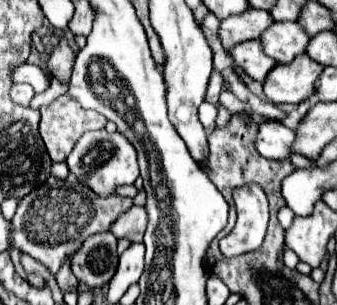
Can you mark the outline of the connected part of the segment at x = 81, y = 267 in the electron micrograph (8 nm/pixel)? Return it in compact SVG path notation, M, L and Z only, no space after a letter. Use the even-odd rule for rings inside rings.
M111 231L91 235L71 259L73 275L89 289L103 287L117 271L117 239Z

